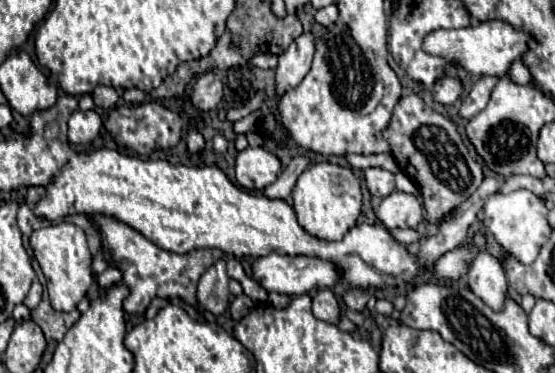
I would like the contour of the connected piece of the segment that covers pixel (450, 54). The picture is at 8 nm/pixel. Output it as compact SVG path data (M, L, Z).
M498 19L466 29L452 29L452 31L438 29L428 33L428 37L424 39L426 53L442 55L446 59L456 61L460 67L464 67L474 75L490 75L490 77L504 77L508 73L508 67L512 67L516 59L522 59L524 53L528 53L532 47L536 47L536 39L532 35Z

